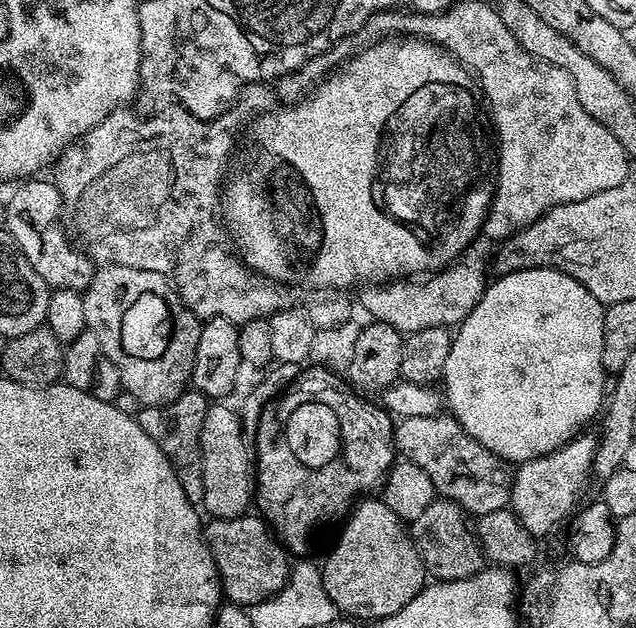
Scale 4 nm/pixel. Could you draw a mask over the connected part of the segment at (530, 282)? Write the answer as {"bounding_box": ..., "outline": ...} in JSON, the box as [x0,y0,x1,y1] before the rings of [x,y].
{"bounding_box":[441,269,606,463],"outline":[[[555,269],[518,270],[515,273],[499,276],[494,280],[487,284],[476,307],[472,307],[470,314],[462,320],[462,324],[457,326],[456,332],[453,334],[448,351],[448,363],[444,363],[444,371],[441,375],[441,380],[446,381],[444,401],[449,412],[464,427],[464,431],[468,431],[468,435],[472,435],[472,439],[476,439],[481,445],[488,447],[488,451],[492,451],[507,463],[521,463],[543,457],[556,451],[560,446],[567,445],[571,439],[579,436],[585,430],[582,428],[597,413],[599,416],[604,405],[602,348],[604,347],[604,315],[606,311],[596,299],[596,295],[592,295],[588,291],[588,287],[584,287],[576,279]]]}

